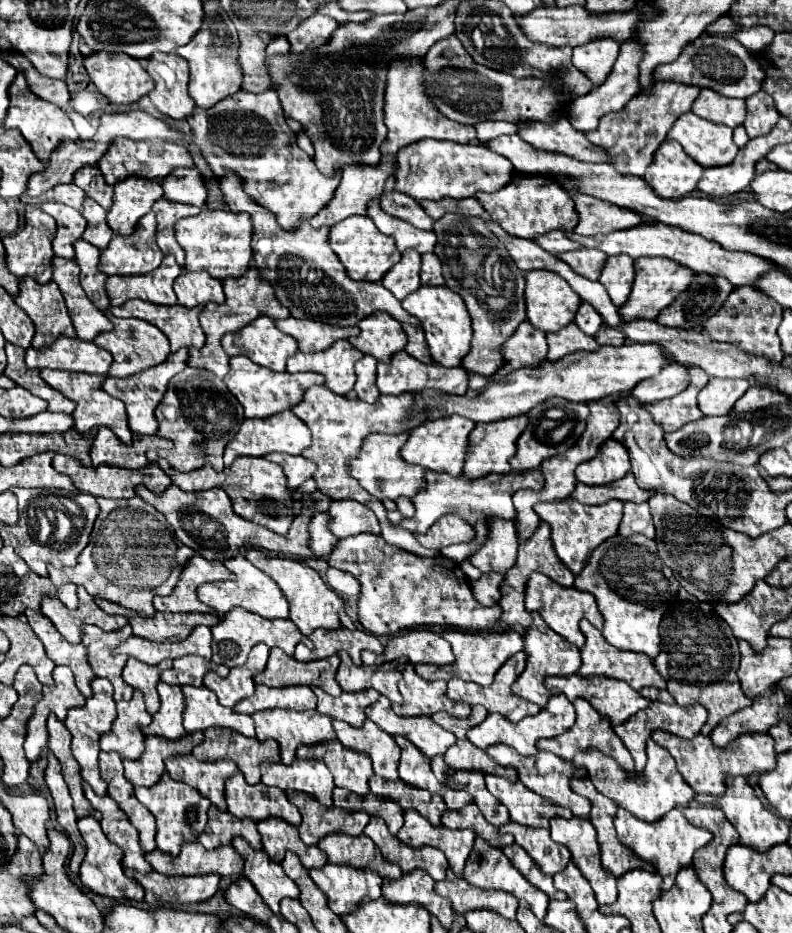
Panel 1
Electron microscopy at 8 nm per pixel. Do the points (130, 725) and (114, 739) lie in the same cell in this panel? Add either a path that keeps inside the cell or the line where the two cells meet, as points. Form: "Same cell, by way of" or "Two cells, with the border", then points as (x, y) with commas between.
Same cell, by way of (118, 745), (114, 740)

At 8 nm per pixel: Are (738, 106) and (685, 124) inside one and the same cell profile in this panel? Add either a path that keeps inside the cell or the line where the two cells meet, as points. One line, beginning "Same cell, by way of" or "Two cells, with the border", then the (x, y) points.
Two cells, with the border (692, 112), (695, 113), (699, 118), (711, 121), (712, 123), (727, 125), (728, 127), (731, 127), (733, 130)

